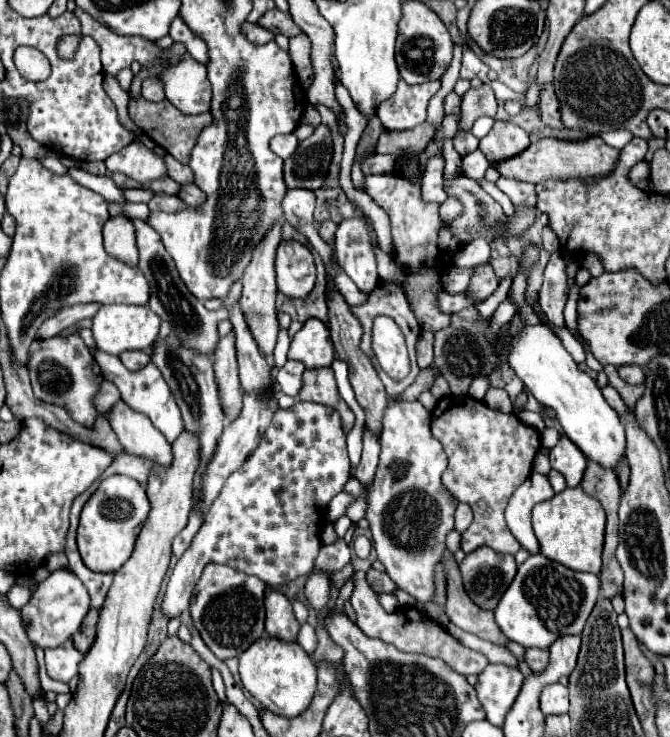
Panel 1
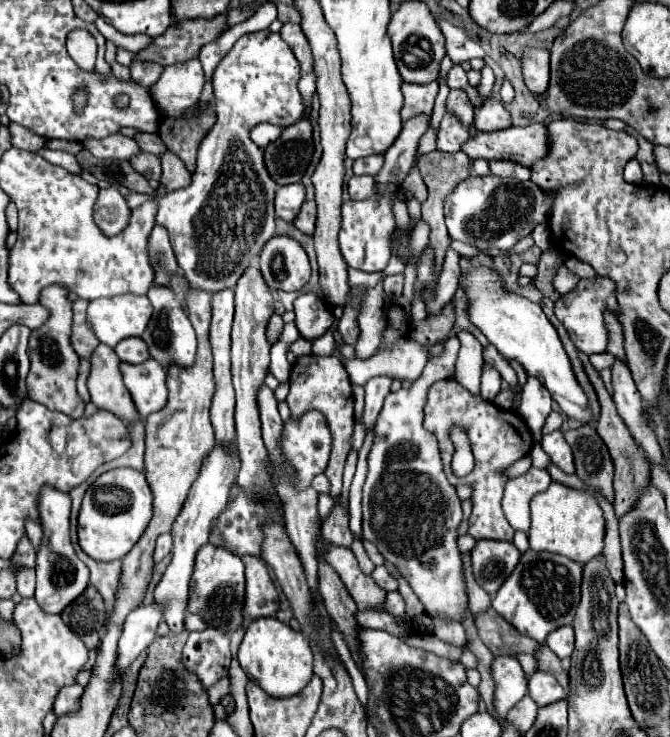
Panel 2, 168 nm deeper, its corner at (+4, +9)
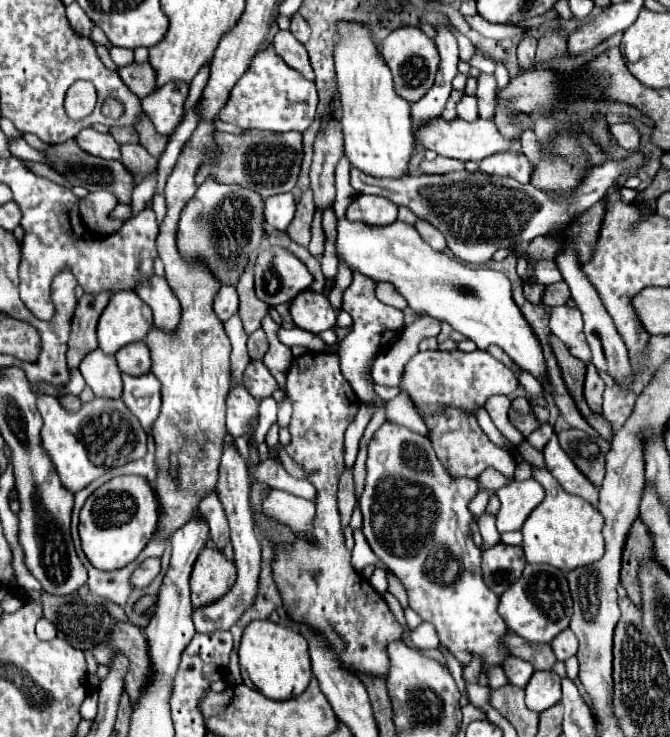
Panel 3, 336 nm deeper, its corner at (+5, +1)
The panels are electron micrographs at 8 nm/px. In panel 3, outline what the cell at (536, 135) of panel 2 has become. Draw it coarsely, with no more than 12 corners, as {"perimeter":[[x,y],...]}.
{"perimeter":[[440,120],[420,140],[440,156],[480,162],[520,140],[502,138],[492,122]]}

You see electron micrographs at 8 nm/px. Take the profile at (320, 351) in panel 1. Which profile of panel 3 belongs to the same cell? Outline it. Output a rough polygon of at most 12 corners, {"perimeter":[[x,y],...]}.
{"perimeter":[[304,290],[292,300],[298,328],[320,334],[336,326],[328,296]]}

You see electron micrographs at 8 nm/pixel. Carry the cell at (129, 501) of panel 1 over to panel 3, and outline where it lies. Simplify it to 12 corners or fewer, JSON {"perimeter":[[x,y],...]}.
{"perimeter":[[116,476],[80,510],[80,542],[118,570],[150,542],[158,502],[142,476]]}

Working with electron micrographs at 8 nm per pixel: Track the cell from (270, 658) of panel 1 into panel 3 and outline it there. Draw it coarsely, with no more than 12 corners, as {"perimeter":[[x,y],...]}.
{"perimeter":[[270,620],[246,626],[238,656],[256,690],[300,696],[308,644]]}

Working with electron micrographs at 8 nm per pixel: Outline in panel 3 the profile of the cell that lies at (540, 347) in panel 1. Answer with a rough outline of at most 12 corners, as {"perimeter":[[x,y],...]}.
{"perimeter":[[338,220],[336,252],[414,312],[500,346],[554,394],[502,272],[432,250],[412,224]]}

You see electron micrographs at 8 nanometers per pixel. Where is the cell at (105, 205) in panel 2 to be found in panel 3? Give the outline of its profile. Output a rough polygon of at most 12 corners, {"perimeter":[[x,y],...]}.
{"perimeter":[[106,190],[72,192],[82,198],[80,212],[92,232],[108,236],[124,224],[110,216],[118,204]]}

